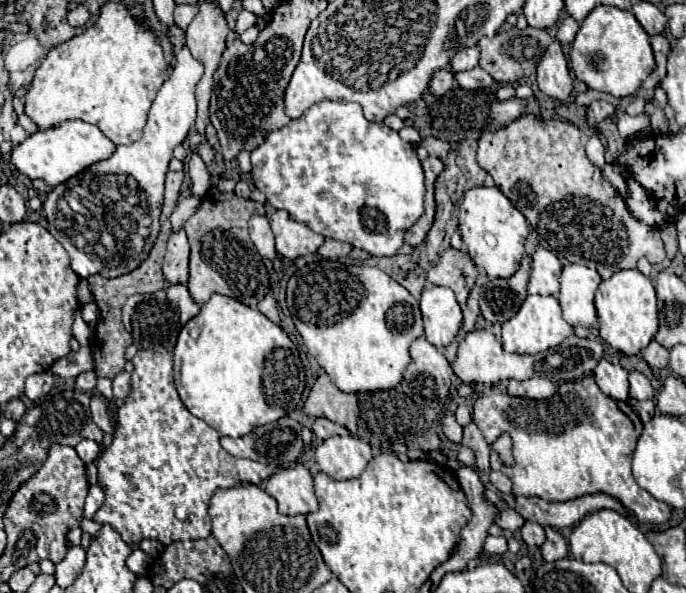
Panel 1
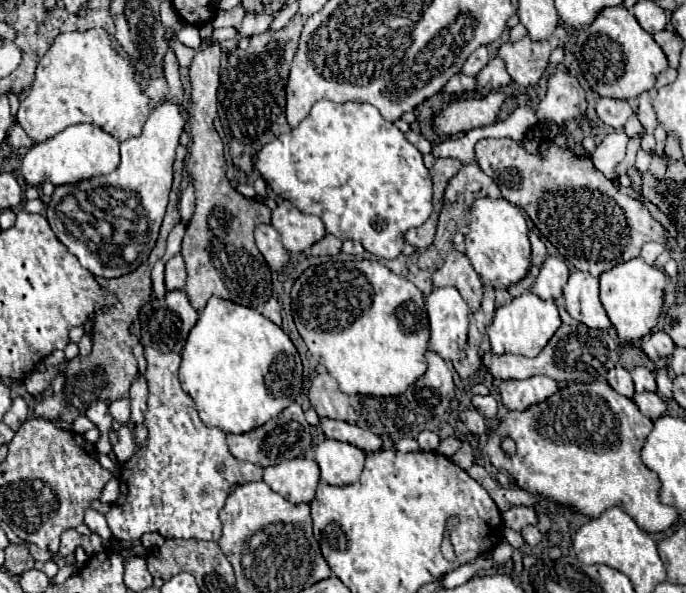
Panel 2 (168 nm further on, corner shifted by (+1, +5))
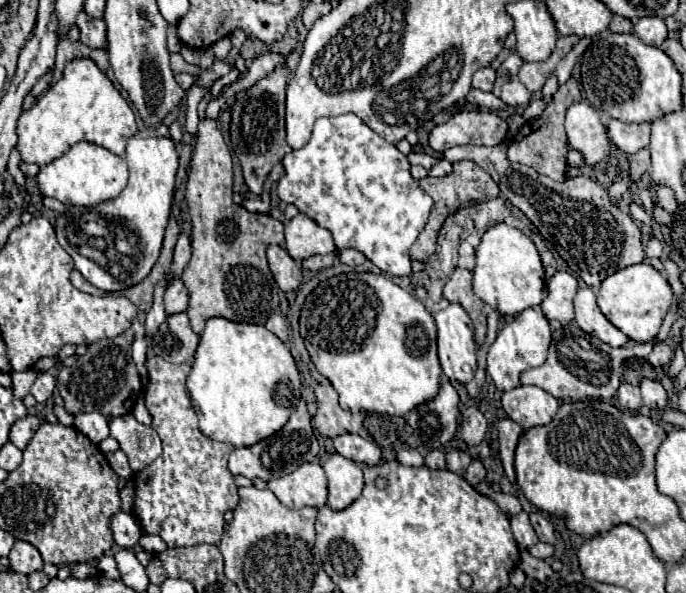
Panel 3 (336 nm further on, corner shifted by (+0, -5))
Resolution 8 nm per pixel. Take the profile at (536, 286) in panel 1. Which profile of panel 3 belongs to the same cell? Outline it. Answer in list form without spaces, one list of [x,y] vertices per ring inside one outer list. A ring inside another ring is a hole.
[[[557,271],[547,281],[547,299],[541,303],[541,309],[547,315],[547,319],[557,319],[561,321],[561,325],[567,325],[575,319],[573,299],[577,287],[577,279],[567,271]]]

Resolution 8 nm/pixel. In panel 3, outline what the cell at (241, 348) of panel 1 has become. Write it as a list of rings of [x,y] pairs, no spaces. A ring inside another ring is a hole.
[[[213,317],[207,321],[205,331],[201,333],[195,361],[187,377],[187,391],[199,415],[199,429],[209,439],[229,443],[233,447],[249,447],[261,439],[271,437],[287,423],[289,415],[301,399],[301,377],[289,349],[263,325],[233,323],[223,317]]]

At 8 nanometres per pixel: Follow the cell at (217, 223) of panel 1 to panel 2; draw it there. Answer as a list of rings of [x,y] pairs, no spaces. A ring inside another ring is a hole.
[[[204,23],[204,41],[208,41],[210,45],[198,51],[190,65],[192,147],[188,157],[188,171],[196,187],[196,209],[190,223],[186,225],[186,235],[182,241],[184,259],[178,253],[166,263],[166,289],[174,291],[174,289],[184,289],[186,285],[186,295],[196,311],[202,311],[212,295],[256,309],[268,301],[272,283],[270,283],[271,271],[262,253],[256,249],[252,233],[258,223],[270,223],[270,209],[256,199],[246,199],[244,195],[240,195],[226,179],[224,145],[212,125],[216,117],[216,89],[218,89],[222,51],[220,43],[212,39],[210,23]]]

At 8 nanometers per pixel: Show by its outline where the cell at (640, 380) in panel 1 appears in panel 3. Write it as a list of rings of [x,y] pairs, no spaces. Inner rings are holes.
[[[643,379],[641,381],[641,395],[643,395],[643,403],[649,409],[665,409],[667,407],[667,391],[663,389],[663,385],[659,381],[651,381],[651,379]]]

